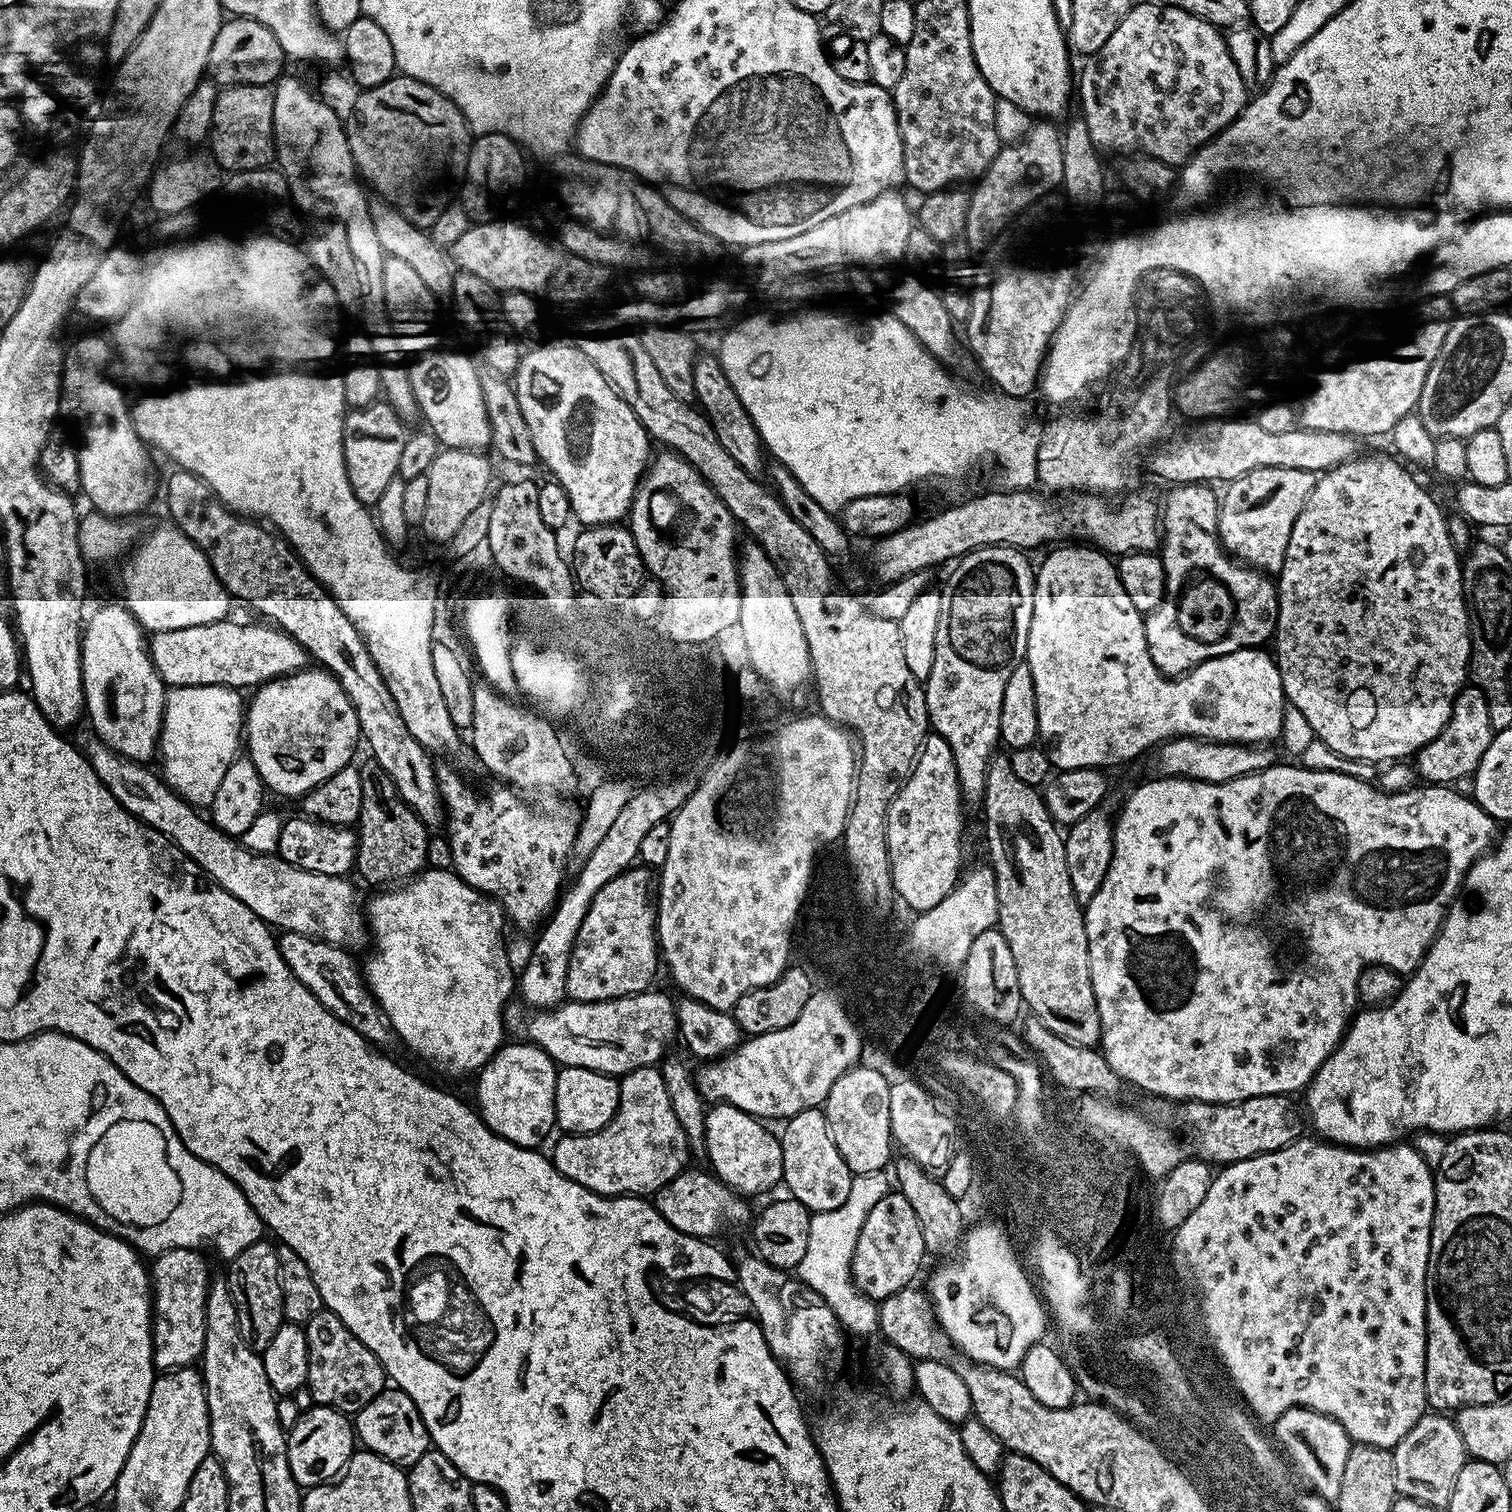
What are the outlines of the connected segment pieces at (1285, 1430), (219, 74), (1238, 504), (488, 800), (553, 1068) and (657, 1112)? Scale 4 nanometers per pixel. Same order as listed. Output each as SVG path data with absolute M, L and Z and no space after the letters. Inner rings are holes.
M1309 1408L1286 1410L1286 1414L1277 1418L1271 1428L1275 1447L1290 1465L1295 1479L1309 1493L1317 1492L1322 1499L1335 1502L1339 1490L1342 1489L1342 1474L1346 1460L1354 1445L1346 1430L1342 1430L1342 1426L1338 1426L1334 1418L1326 1414L1318 1414Z
M228 18L223 21L214 38L214 46L210 46L210 58L206 69L207 75L217 85L230 84L266 84L275 85L285 71L286 57L282 46L278 46L278 38L262 22L254 22L250 18Z
M1263 467L1231 481L1220 500L1219 536L1225 551L1257 571L1277 575L1285 561L1294 522L1309 500L1317 479L1310 471Z
M437 767L436 781L440 787L440 799L444 802L448 852L452 855L451 867L456 875L461 876L471 888L477 888L498 902L511 923L512 920L516 924L543 921L556 907L566 884L564 875L570 872L571 847L575 842L576 829L581 825L578 812L572 808L539 812L520 797L523 795L515 787L504 782L496 782L485 796L476 796L475 790L452 768Z
M531 1042L524 1044L505 1043L484 1063L476 1080L475 1107L480 1113L481 1120L494 1134L506 1138L523 1148L539 1149L540 1143L556 1128L556 1111L554 1110L554 1086L558 1065L551 1060L547 1052L542 1051Z
M656 1066L635 1068L624 1073L620 1085L620 1105L606 1126L596 1132L564 1134L559 1138L561 1140L550 1151L552 1165L566 1178L578 1182L578 1186L586 1186L586 1190L600 1196L647 1197L669 1184L679 1172L685 1171L689 1163L687 1160L690 1160L688 1139L682 1126L678 1126L674 1106L670 1106L670 1094L666 1094L664 1075Z

